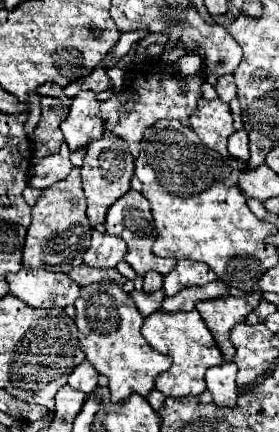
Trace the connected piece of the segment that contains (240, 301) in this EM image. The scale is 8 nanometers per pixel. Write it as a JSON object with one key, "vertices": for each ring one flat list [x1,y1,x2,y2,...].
{"vertices":[[253,294,249,298,221,298,217,302,197,302,195,310,201,314,203,322,207,324,209,332,213,334,223,360,229,362,233,358,233,348,229,342,229,332,235,324,245,322,245,318,253,312,255,306,259,306,261,296]]}

